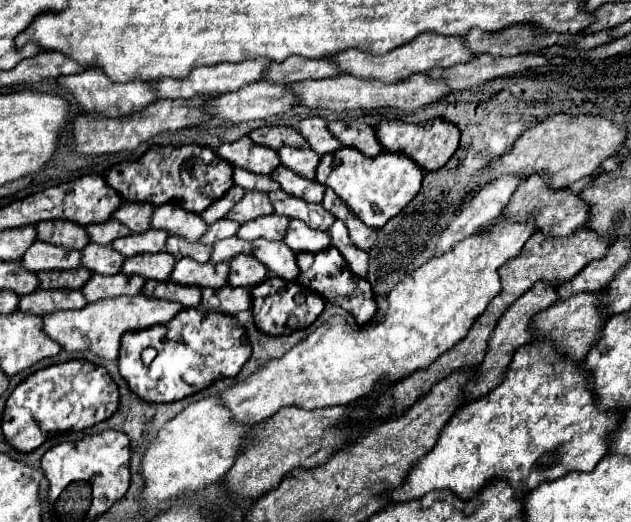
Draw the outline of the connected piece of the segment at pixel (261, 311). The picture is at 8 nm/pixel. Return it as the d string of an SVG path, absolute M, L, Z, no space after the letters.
M269 277L263 283L259 283L257 287L253 287L251 297L253 297L255 325L267 335L283 335L285 321L289 315L297 315L301 327L305 329L321 315L321 311L325 307L325 301L319 295L315 295L315 291L307 291L307 287L303 287L299 281L287 283L285 279L275 279L275 277Z

